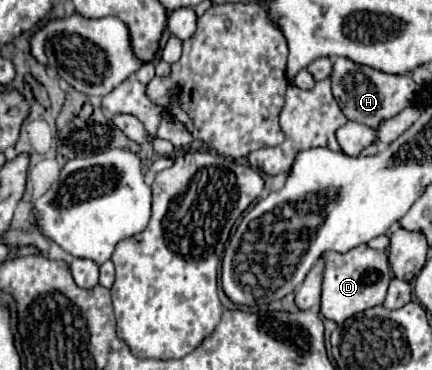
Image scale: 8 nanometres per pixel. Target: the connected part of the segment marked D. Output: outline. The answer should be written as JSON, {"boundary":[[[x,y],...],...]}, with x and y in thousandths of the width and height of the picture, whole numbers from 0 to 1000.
{"boundary":[[[829,662],[801,684],[759,678],[750,759],[745,759],[741,846],[764,868],[792,873],[819,846],[838,846],[856,830],[884,824],[898,765],[903,765],[903,716],[898,716],[898,695],[889,678],[856,673],[852,662]]]}

